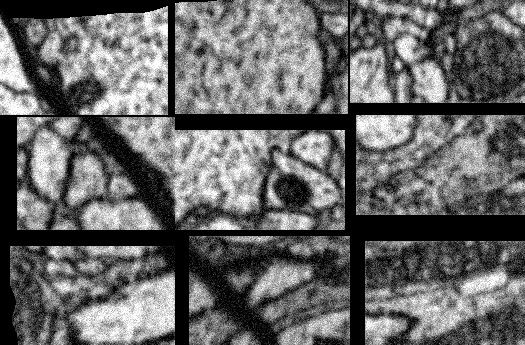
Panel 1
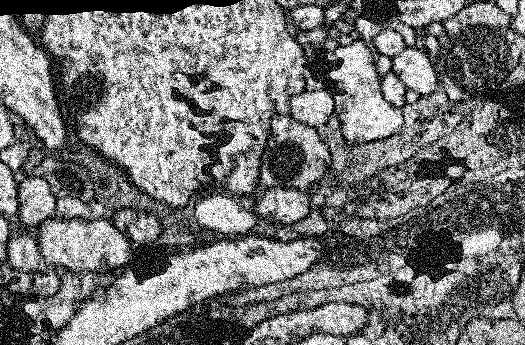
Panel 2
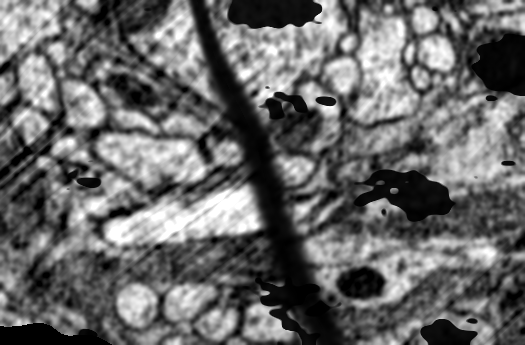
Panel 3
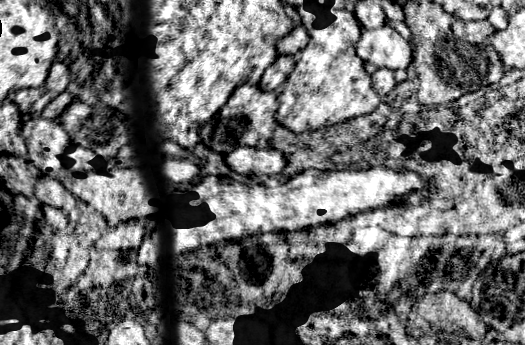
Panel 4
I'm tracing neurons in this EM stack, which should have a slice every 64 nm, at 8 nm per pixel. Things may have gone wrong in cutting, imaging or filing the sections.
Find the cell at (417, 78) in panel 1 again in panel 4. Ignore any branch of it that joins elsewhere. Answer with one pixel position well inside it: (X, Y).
(387, 49)

